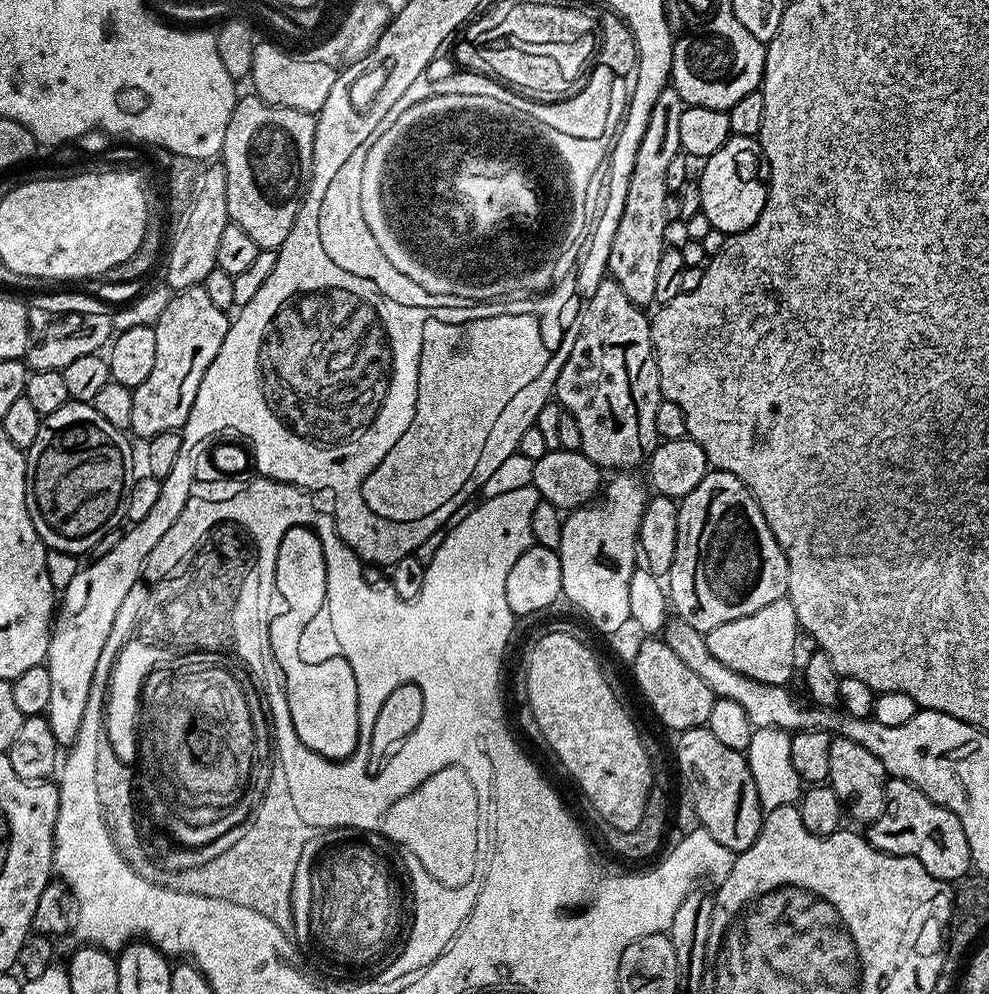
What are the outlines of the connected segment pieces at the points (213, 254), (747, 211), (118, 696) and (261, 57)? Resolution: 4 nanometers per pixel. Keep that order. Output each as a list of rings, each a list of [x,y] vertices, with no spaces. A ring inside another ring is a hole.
[[[212,162],[205,167],[203,183],[199,186],[194,206],[179,221],[180,229],[172,240],[172,249],[167,249],[168,281],[167,287],[172,290],[194,288],[203,285],[206,274],[216,267],[218,258],[218,241],[222,239],[222,230],[229,223],[228,203],[226,202],[226,170],[223,163]]]
[[[732,136],[713,156],[707,157],[703,161],[704,173],[698,176],[698,183],[701,192],[700,211],[710,218],[713,228],[718,229],[725,234],[741,232],[754,222],[758,222],[758,214],[762,214],[762,206],[766,206],[768,197],[768,186],[765,173],[762,171],[762,153],[760,150],[759,139],[751,136]]]
[[[129,639],[122,650],[119,651],[118,658],[114,662],[114,669],[111,670],[106,702],[107,736],[114,754],[126,765],[134,763],[133,761],[138,754],[138,739],[140,739],[138,714],[142,709],[140,696],[144,686],[144,679],[153,672],[157,664],[165,660],[165,654],[167,653],[160,650],[159,645],[134,642]],[[154,653],[156,654],[152,656]]]
[[[257,43],[254,50],[254,66],[250,77],[251,91],[267,104],[282,106],[290,110],[302,110],[313,114],[322,110],[330,89],[334,87],[338,68],[335,63],[299,60],[272,44]]]

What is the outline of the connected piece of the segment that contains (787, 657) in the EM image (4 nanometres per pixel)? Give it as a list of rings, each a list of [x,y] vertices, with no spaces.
[[[787,598],[778,602],[770,602],[770,606],[762,606],[762,610],[754,614],[746,614],[746,618],[738,618],[733,624],[723,624],[705,635],[704,641],[710,648],[710,654],[722,662],[722,666],[730,666],[730,670],[738,670],[738,674],[746,674],[746,678],[754,678],[767,684],[787,685],[792,676],[792,663],[796,660],[796,611]]]

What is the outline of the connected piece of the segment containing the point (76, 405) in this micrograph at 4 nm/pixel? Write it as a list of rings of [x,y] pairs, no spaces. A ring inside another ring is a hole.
[[[69,402],[62,406],[62,410],[54,410],[54,414],[43,417],[38,438],[34,438],[34,446],[26,450],[26,502],[34,530],[38,530],[44,545],[51,550],[88,554],[95,544],[110,534],[110,530],[125,523],[130,490],[138,479],[138,472],[132,469],[131,442],[121,429],[110,426],[110,422],[106,422],[106,418],[94,410],[91,402]]]

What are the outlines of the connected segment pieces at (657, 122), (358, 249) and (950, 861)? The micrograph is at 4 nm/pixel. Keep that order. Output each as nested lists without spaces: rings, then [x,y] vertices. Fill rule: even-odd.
[[[671,86],[664,88],[654,102],[650,120],[646,122],[646,132],[642,134],[642,142],[634,158],[622,218],[618,220],[618,230],[610,246],[607,275],[622,286],[622,294],[626,294],[626,298],[637,306],[651,305],[656,298],[654,290],[658,286],[658,262],[666,247],[664,231],[668,228],[670,193],[666,186],[666,169],[681,155],[678,118],[682,118],[684,107],[684,100]]]
[[[367,145],[359,147],[349,153],[349,156],[341,165],[337,173],[333,173],[329,186],[325,187],[324,198],[320,202],[320,210],[318,210],[318,230],[322,232],[320,242],[324,244],[330,262],[336,260],[336,266],[348,274],[352,274],[355,278],[362,278],[362,282],[366,280],[367,284],[376,284],[376,288],[380,290],[382,298],[392,298],[394,302],[398,302],[400,306],[408,306],[404,304],[408,292],[396,292],[396,296],[388,294],[388,282],[390,278],[402,278],[398,270],[390,266],[390,262],[378,248],[378,243],[370,234],[370,229],[366,226],[365,219],[362,216],[361,209],[361,177],[362,164],[366,159]],[[388,294],[388,296],[386,296]]]
[[[889,779],[884,809],[879,818],[867,825],[866,839],[891,856],[909,856],[922,862],[922,866],[939,880],[959,882],[972,868],[972,855],[962,822],[958,822],[953,812],[935,804],[929,796],[922,794],[922,790],[905,780]]]

